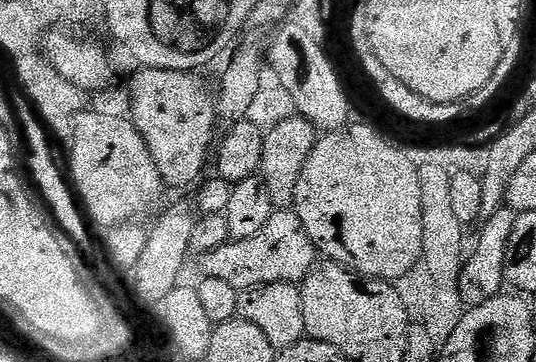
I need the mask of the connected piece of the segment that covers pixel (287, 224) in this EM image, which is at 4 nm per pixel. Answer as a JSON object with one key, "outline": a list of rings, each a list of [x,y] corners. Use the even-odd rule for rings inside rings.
{"outline":[[[292,209],[274,210],[271,221],[259,229],[253,237],[235,239],[219,245],[211,253],[200,256],[200,274],[204,277],[216,277],[219,281],[227,281],[227,285],[235,285],[238,293],[275,283],[305,282],[305,278],[315,266],[315,248],[307,229],[303,229],[303,221],[299,221],[296,211]]]}

